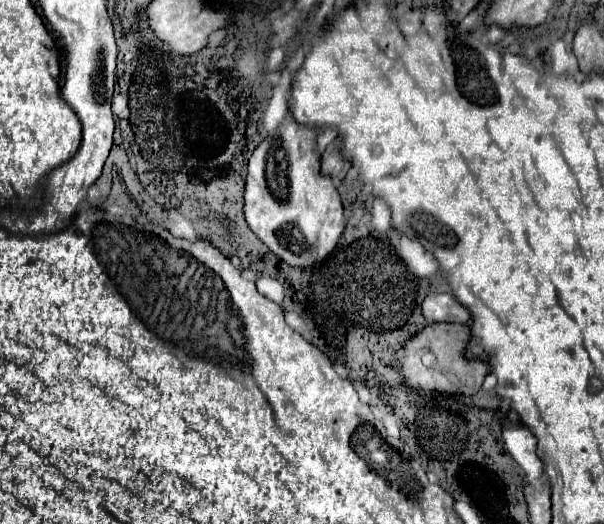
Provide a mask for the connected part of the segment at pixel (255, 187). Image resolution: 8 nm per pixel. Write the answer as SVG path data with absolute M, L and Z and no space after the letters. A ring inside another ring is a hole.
M288 115L288 121L282 125L278 135L288 161L288 201L278 201L270 193L264 177L270 149L258 147L248 161L248 177L244 191L246 223L256 233L256 237L284 263L292 267L318 265L338 247L338 241L346 227L344 207L336 187L330 183L328 177L320 175L320 157L314 151L316 129L302 127Z

